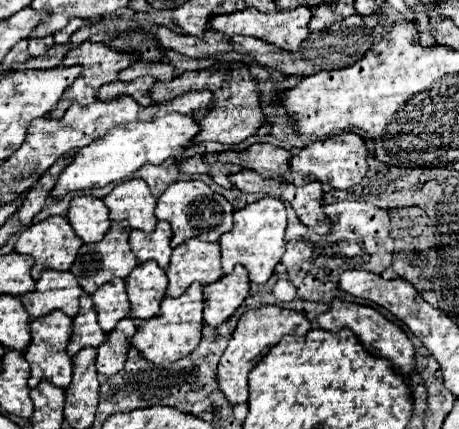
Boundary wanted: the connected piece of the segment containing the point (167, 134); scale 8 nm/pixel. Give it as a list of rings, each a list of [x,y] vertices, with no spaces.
[[[167,114],[163,118],[155,118],[151,122],[129,122],[119,128],[111,128],[107,136],[95,140],[93,144],[81,148],[73,162],[59,174],[59,180],[51,192],[53,198],[63,198],[71,190],[85,190],[107,186],[113,182],[121,182],[123,178],[137,172],[143,164],[163,164],[173,156],[175,150],[189,146],[189,142],[197,136],[199,124],[191,114]]]

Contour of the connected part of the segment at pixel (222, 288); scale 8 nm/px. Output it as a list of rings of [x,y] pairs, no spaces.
[[[235,266],[235,270],[217,282],[211,282],[203,288],[203,320],[209,326],[223,324],[245,300],[249,294],[249,278],[243,266]]]

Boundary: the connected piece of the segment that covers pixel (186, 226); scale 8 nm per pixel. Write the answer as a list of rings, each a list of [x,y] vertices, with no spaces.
[[[187,180],[187,182],[175,182],[171,184],[161,198],[157,200],[155,216],[159,220],[167,220],[173,230],[173,240],[171,248],[177,248],[189,238],[199,238],[205,242],[217,242],[221,234],[229,232],[233,222],[233,206],[217,192],[213,192],[205,182],[201,180]]]

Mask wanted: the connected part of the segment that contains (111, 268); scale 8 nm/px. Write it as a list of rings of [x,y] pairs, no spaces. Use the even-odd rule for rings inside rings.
[[[113,222],[111,228],[107,230],[107,234],[103,236],[101,242],[95,244],[83,244],[77,252],[77,258],[71,266],[71,274],[77,278],[79,286],[87,292],[93,294],[95,288],[99,288],[101,284],[109,282],[111,278],[127,278],[129,272],[139,264],[129,248],[127,236],[131,232],[131,226],[127,222]]]

